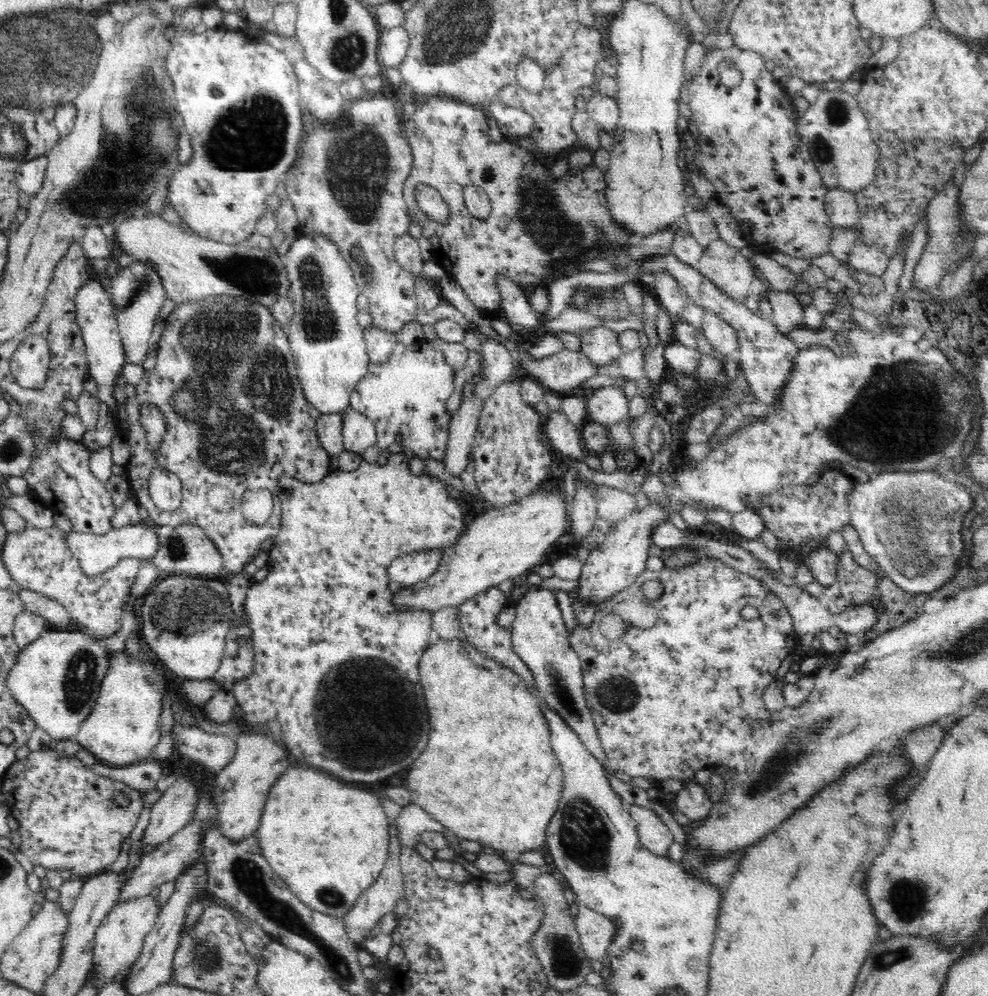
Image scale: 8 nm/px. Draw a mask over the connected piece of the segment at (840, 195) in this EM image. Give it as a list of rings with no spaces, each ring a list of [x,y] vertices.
[[[829,186],[824,208],[834,227],[857,228],[859,212],[855,194]]]

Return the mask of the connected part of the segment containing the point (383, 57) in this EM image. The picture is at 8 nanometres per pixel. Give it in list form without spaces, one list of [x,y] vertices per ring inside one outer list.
[[[396,26],[390,30],[380,30],[378,38],[378,62],[385,67],[397,67],[405,60],[409,50],[408,32],[404,26]]]

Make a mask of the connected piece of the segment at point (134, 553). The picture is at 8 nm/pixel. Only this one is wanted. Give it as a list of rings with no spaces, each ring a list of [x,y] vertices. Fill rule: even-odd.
[[[141,523],[122,528],[111,528],[106,534],[97,535],[94,533],[81,533],[70,531],[65,538],[68,548],[80,561],[80,569],[88,576],[105,573],[123,558],[135,558],[139,560],[148,559],[158,552],[158,535],[148,527],[148,523]]]

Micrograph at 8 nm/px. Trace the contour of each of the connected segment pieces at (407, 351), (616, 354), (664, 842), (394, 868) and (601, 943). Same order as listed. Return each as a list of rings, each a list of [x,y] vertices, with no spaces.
[[[397,343],[397,345],[394,347],[394,350],[392,351],[392,354],[384,362],[369,363],[368,372],[366,373],[366,376],[364,376],[364,378],[362,378],[362,380],[360,380],[358,384],[356,384],[354,390],[352,390],[353,392],[349,401],[349,406],[352,407],[352,409],[356,410],[356,412],[360,412],[366,415],[366,417],[370,418],[370,420],[372,420],[372,423],[374,423],[374,427],[376,427],[376,444],[381,448],[383,453],[386,454],[391,450],[395,450],[396,448],[394,446],[396,445],[396,442],[399,442],[403,446],[406,446],[406,448],[410,448],[413,454],[416,454],[421,459],[428,461],[432,468],[438,470],[442,464],[443,458],[445,457],[446,447],[449,439],[449,422],[451,419],[451,415],[450,413],[448,413],[448,411],[446,411],[446,402],[453,393],[452,390],[454,390],[454,379],[457,376],[458,373],[456,372],[456,370],[454,370],[446,362],[443,353],[440,352],[438,348],[435,348],[434,345],[402,346],[402,343]]]
[[[596,326],[586,330],[576,340],[579,349],[598,367],[612,364],[624,354],[618,343],[618,327],[613,329]]]
[[[627,805],[630,814],[637,824],[637,831],[642,845],[646,849],[664,856],[674,844],[675,838],[670,827],[662,822],[662,819],[654,811],[638,805]]]
[[[396,825],[390,826],[390,856],[386,860],[386,868],[382,870],[382,874],[378,876],[378,880],[364,892],[358,896],[356,904],[352,906],[352,910],[348,910],[342,920],[344,921],[344,929],[348,933],[348,939],[357,944],[361,944],[366,938],[370,938],[375,933],[380,918],[388,912],[393,912],[396,902],[403,896],[403,873],[400,864],[400,854],[402,854],[402,846]]]
[[[577,902],[578,914],[574,922],[579,934],[579,943],[588,958],[605,961],[607,950],[614,938],[617,925],[607,916]]]

